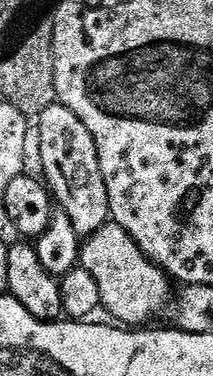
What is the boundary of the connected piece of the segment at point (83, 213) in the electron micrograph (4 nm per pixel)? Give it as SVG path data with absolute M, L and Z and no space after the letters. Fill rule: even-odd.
M58 102L45 109L37 117L37 123L39 123L39 164L43 167L42 179L58 211L64 212L69 222L73 222L73 230L77 230L81 238L89 237L111 220L109 192L105 190L105 178L101 178L101 164L97 162L97 146L93 142L93 134L85 130L85 122L81 122L81 118L73 114L73 110Z

